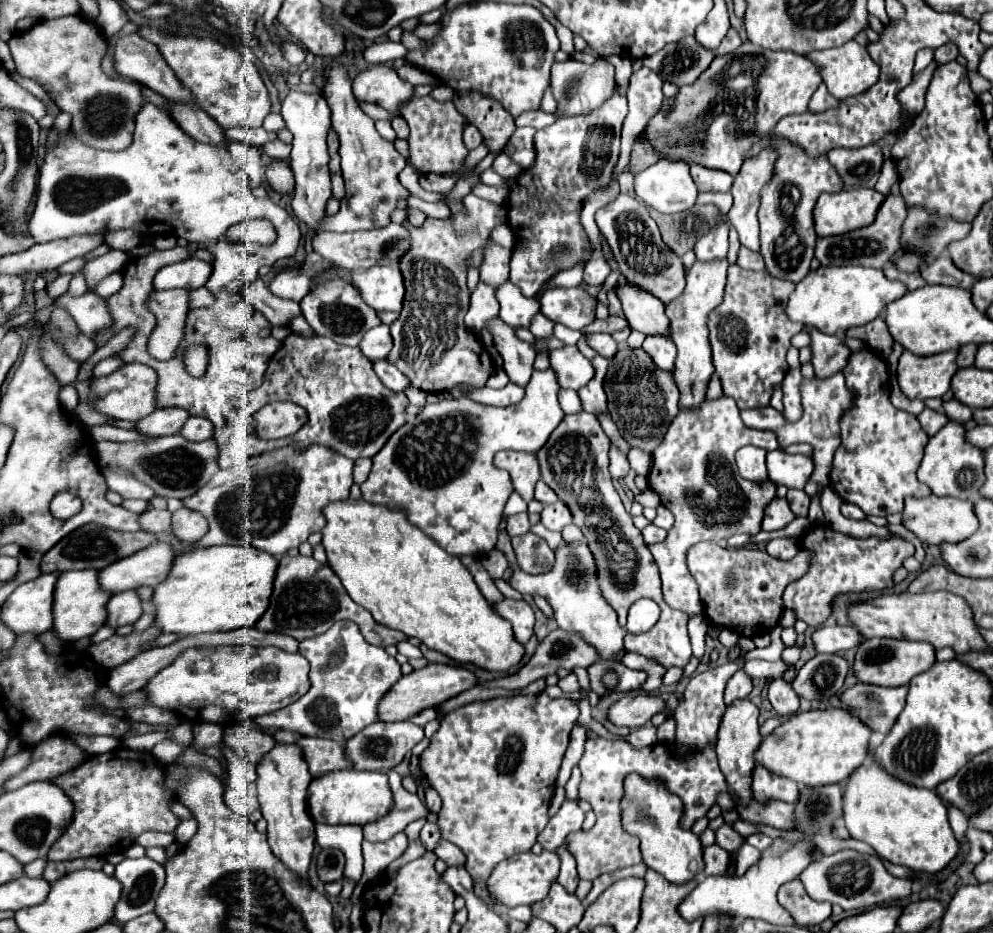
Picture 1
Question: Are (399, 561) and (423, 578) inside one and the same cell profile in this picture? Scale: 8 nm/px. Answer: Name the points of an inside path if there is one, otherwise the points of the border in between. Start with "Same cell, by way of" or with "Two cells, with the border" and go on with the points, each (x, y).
Same cell, by way of (414, 560)

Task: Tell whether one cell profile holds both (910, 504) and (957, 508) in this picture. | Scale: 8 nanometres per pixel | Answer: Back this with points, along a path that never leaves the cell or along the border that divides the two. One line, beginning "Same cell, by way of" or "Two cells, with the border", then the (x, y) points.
Same cell, by way of (957, 510)

